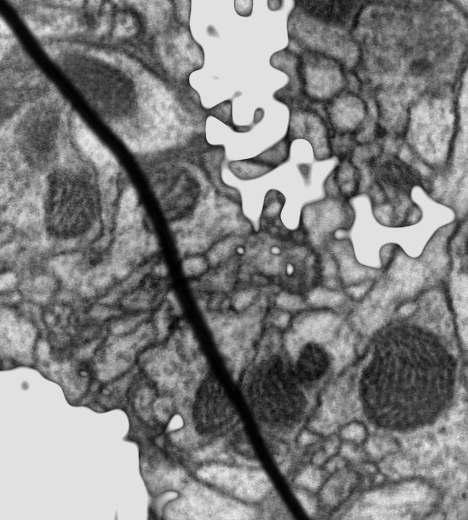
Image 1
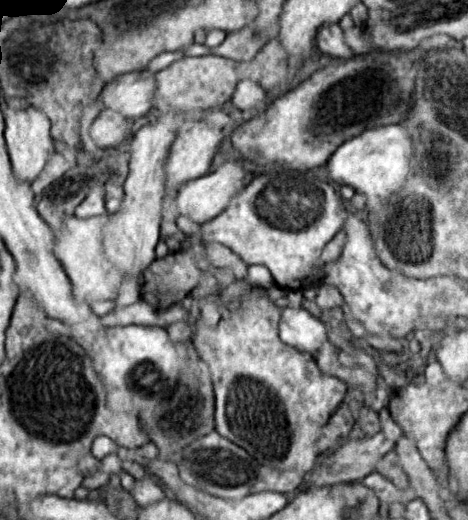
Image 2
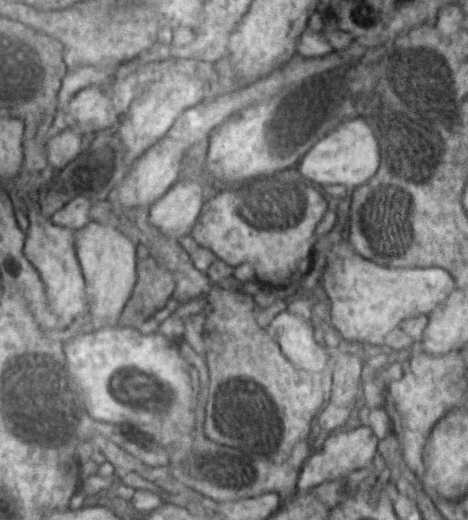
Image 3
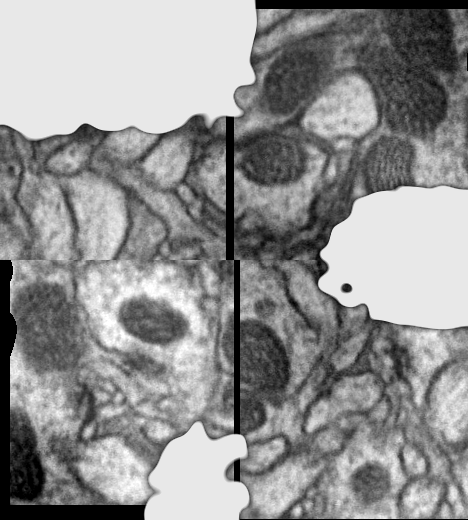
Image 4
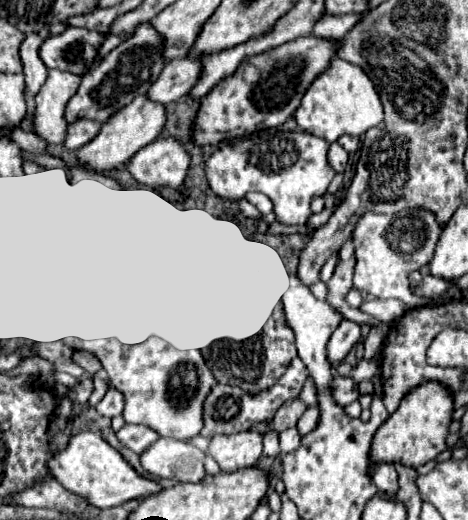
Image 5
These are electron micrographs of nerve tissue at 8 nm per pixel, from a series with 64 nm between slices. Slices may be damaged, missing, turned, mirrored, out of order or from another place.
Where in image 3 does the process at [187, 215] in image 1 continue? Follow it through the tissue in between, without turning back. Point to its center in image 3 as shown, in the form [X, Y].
[273, 224]

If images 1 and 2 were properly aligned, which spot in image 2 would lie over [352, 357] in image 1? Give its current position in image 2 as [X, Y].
[106, 372]

